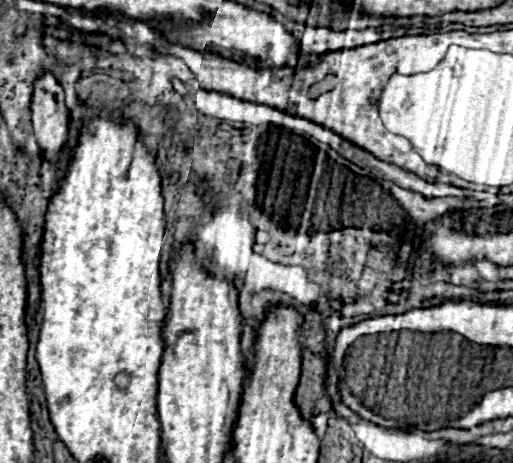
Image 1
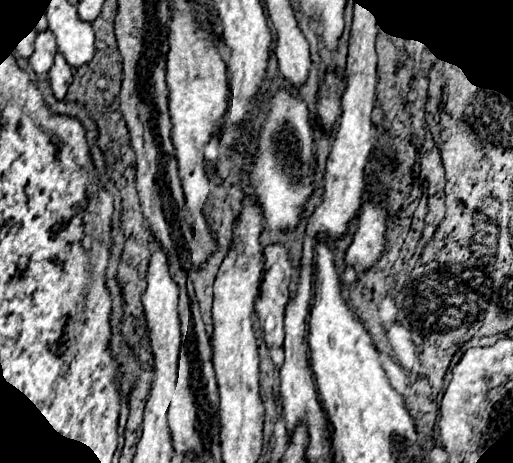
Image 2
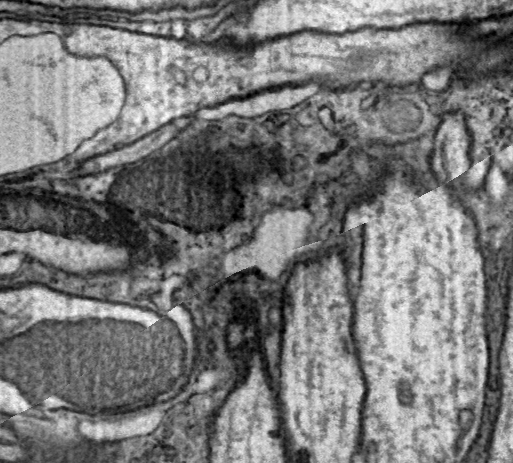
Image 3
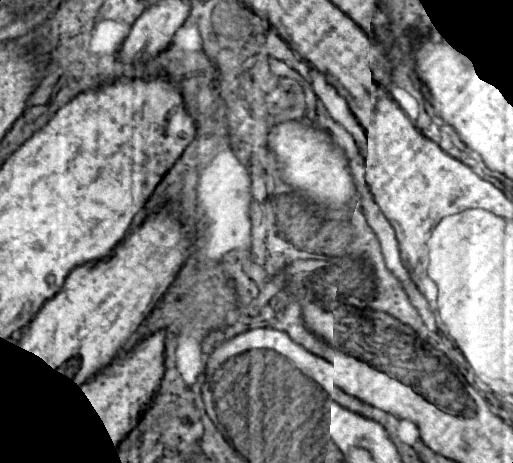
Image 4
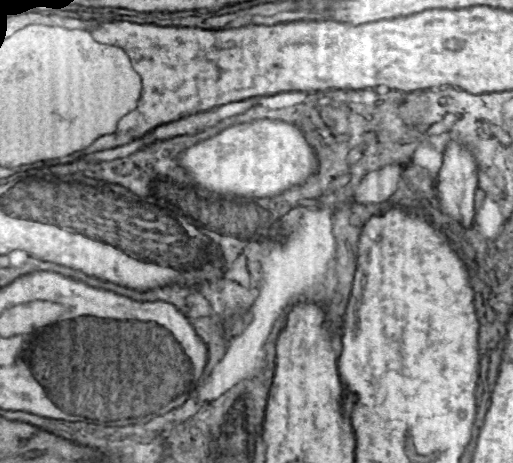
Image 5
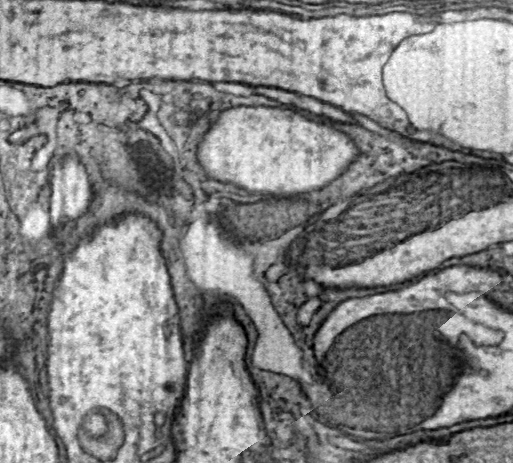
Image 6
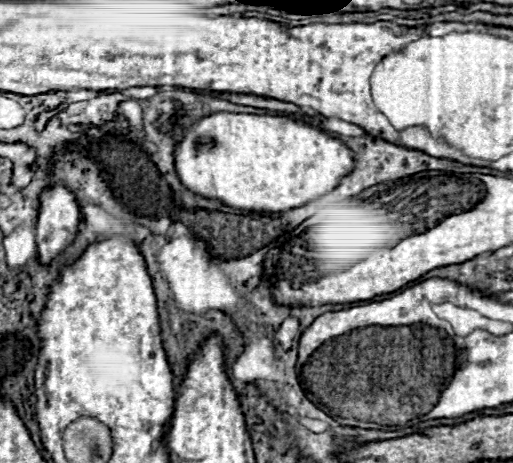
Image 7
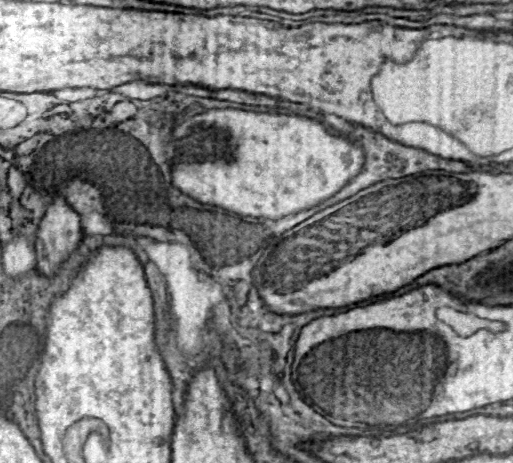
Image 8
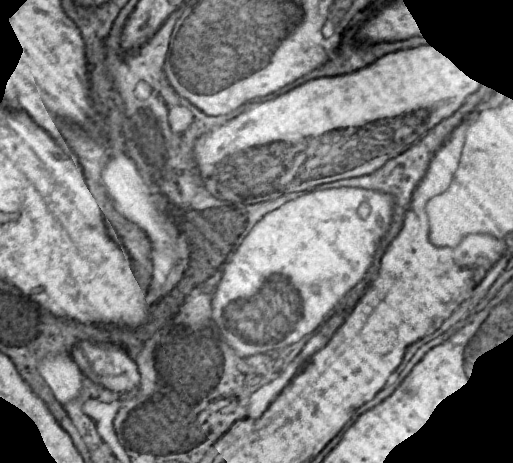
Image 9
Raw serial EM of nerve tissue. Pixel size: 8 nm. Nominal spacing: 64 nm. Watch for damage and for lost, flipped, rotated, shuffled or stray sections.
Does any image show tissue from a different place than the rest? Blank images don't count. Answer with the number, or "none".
2

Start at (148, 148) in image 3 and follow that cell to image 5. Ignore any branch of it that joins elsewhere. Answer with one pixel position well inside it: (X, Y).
(194, 124)

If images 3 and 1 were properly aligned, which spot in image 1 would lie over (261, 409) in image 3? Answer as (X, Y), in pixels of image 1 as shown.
(259, 432)

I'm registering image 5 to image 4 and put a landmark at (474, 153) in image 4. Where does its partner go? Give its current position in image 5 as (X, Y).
(160, 11)

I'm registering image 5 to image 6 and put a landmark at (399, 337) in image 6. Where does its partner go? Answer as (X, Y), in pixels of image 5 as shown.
(126, 346)

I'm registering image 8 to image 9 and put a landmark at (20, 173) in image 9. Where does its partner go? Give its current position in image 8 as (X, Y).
(124, 451)

